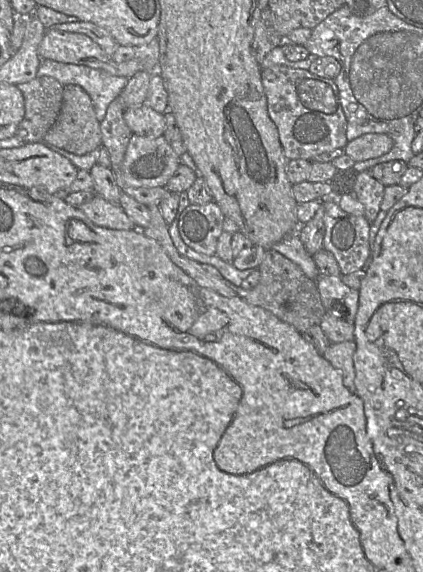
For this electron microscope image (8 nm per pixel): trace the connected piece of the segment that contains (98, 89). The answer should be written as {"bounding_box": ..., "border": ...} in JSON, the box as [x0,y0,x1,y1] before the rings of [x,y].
{"bounding_box":[37,60,129,122],"border":[[[42,60],[37,76],[53,77],[63,86],[72,84],[82,87],[92,99],[99,122],[105,118],[108,106],[120,96],[129,79],[101,69],[53,60]]]}

